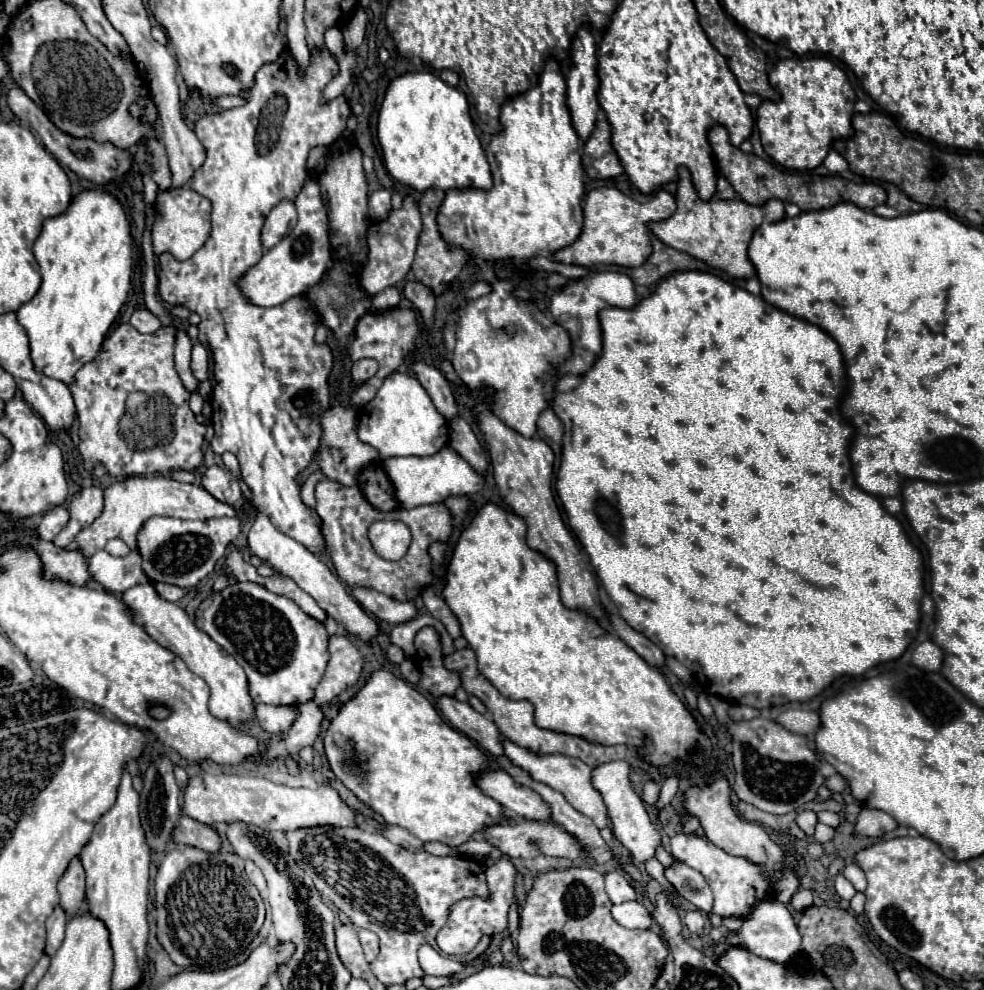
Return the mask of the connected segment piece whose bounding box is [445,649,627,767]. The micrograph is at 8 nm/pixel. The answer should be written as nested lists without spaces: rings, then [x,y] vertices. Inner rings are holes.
[[[455,651],[449,657],[445,657],[445,667],[451,671],[457,671],[463,677],[463,687],[467,693],[473,693],[477,699],[481,699],[485,703],[485,707],[489,709],[495,725],[499,727],[499,731],[503,733],[503,737],[507,737],[509,741],[513,741],[515,745],[521,745],[525,749],[529,749],[535,755],[569,755],[569,757],[579,757],[581,761],[585,761],[591,767],[599,767],[603,763],[609,761],[617,761],[623,759],[627,753],[625,745],[613,745],[613,747],[603,747],[603,745],[595,745],[589,743],[581,737],[573,737],[573,735],[565,735],[565,733],[555,733],[555,731],[547,731],[547,729],[539,729],[533,721],[533,705],[529,701],[511,701],[505,699],[477,669],[477,661],[475,661],[475,653],[473,651]]]

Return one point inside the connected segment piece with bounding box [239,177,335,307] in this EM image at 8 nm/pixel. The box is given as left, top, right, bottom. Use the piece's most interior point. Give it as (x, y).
(291, 268)

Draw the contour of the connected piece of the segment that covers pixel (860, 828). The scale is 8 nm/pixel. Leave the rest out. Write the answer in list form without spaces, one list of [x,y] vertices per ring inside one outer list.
[[[863,807],[863,811],[857,817],[857,825],[855,825],[855,833],[857,835],[865,835],[865,837],[881,837],[883,833],[889,833],[897,827],[897,821],[887,815],[885,811],[879,809],[867,809]]]

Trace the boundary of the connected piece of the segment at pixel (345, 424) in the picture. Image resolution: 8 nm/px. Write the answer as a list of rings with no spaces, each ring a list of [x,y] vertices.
[[[337,401],[337,403],[333,403],[331,409],[325,411],[321,425],[323,425],[323,437],[321,437],[321,445],[319,445],[321,471],[325,473],[325,477],[331,477],[333,481],[343,481],[343,485],[355,485],[359,469],[363,469],[363,465],[379,459],[379,453],[375,453],[375,449],[371,449],[371,445],[359,441],[359,437],[357,437],[357,411],[343,409],[343,407],[339,407],[339,401]]]

